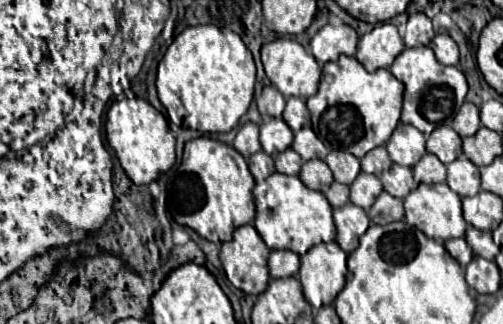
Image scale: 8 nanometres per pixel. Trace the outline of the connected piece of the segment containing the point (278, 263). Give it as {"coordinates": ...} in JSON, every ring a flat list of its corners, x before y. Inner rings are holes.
{"coordinates":[[287,249,271,251,269,255,269,271,273,279,279,277,295,277,299,271,299,255]]}

